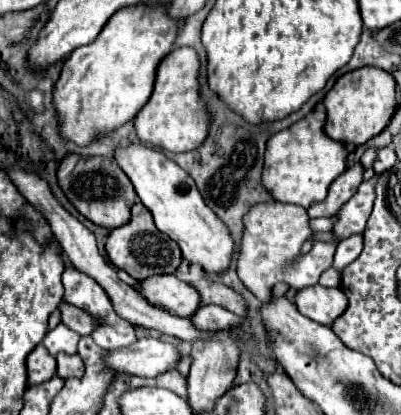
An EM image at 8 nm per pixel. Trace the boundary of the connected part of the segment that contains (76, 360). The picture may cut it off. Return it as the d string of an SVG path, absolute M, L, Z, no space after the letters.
M73 355L73 357L57 357L57 375L61 379L69 379L69 377L83 377L85 373L85 367L83 367L83 361L79 355Z

